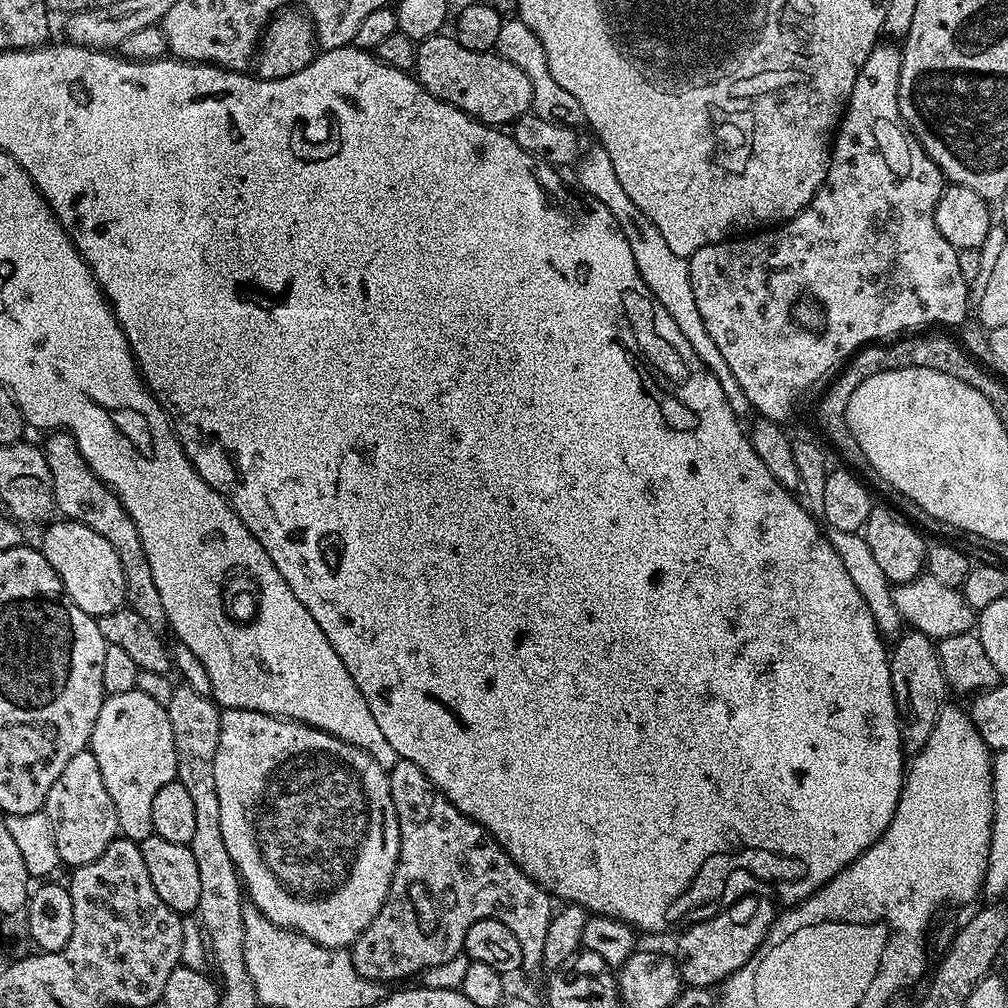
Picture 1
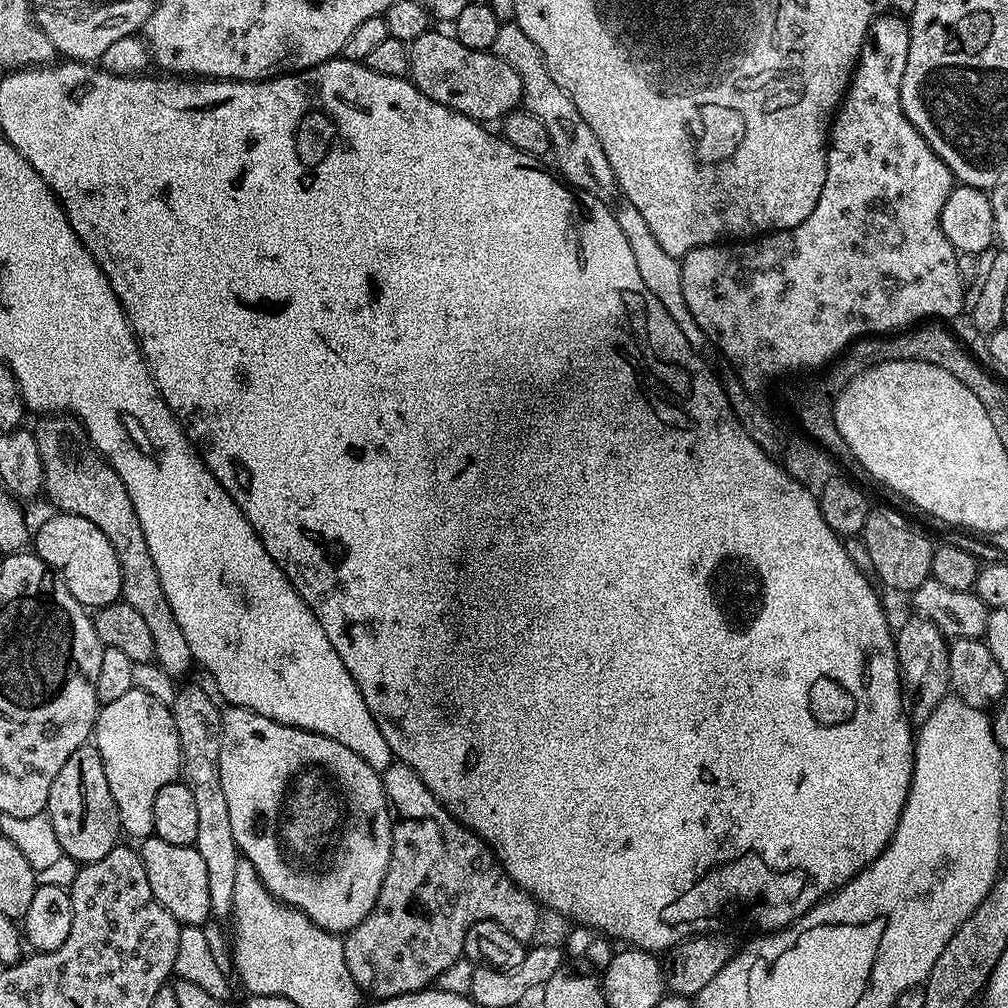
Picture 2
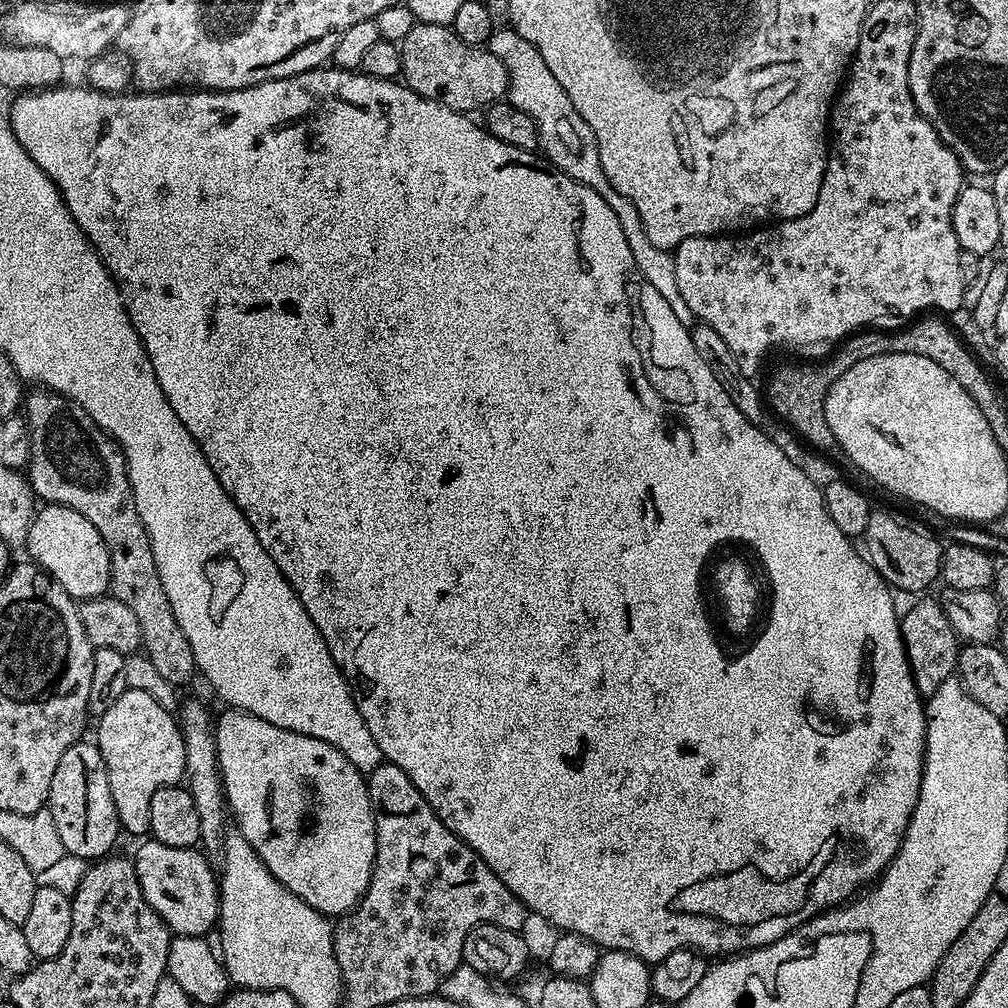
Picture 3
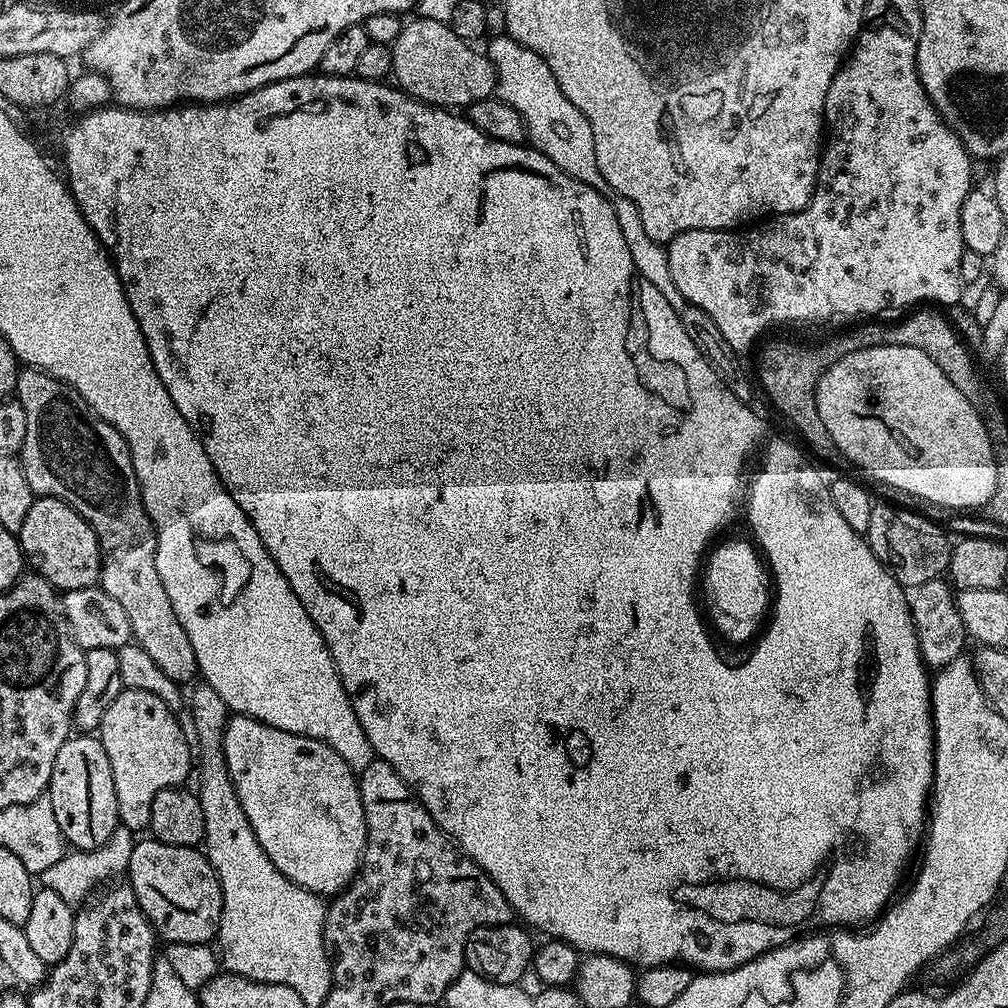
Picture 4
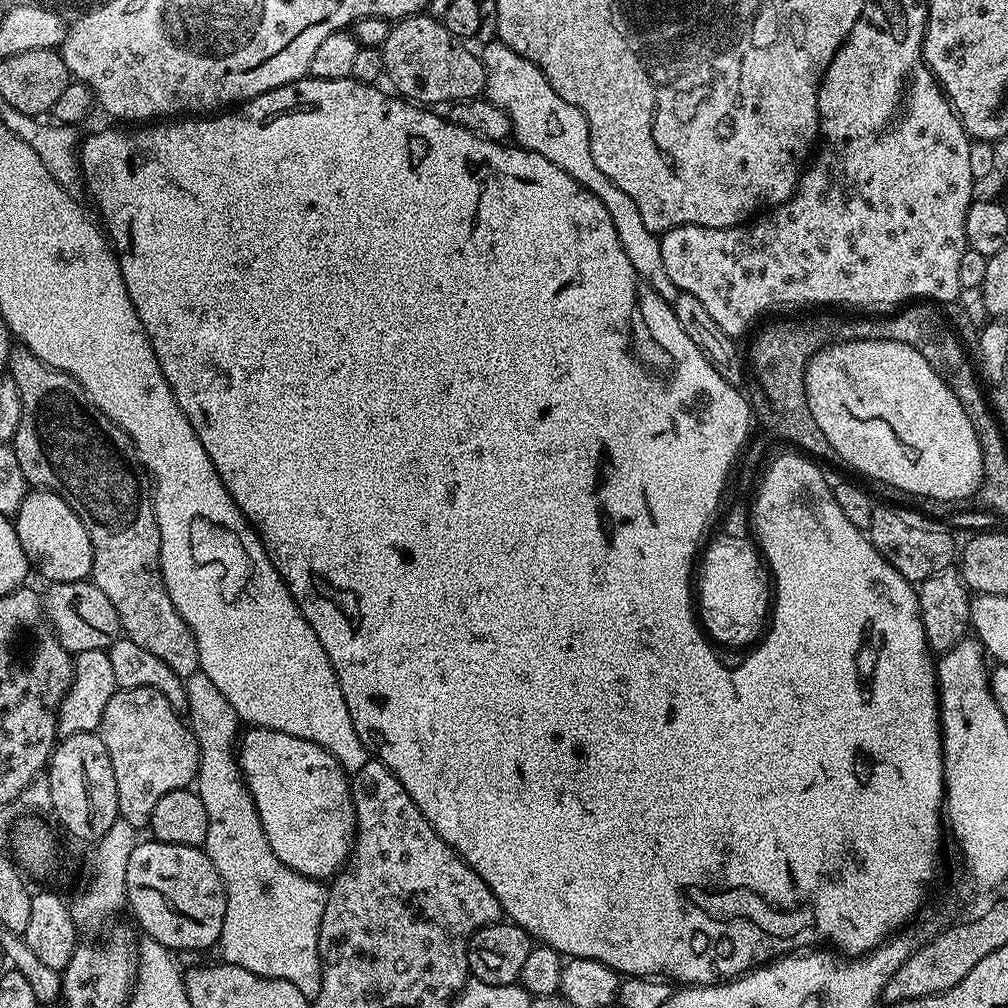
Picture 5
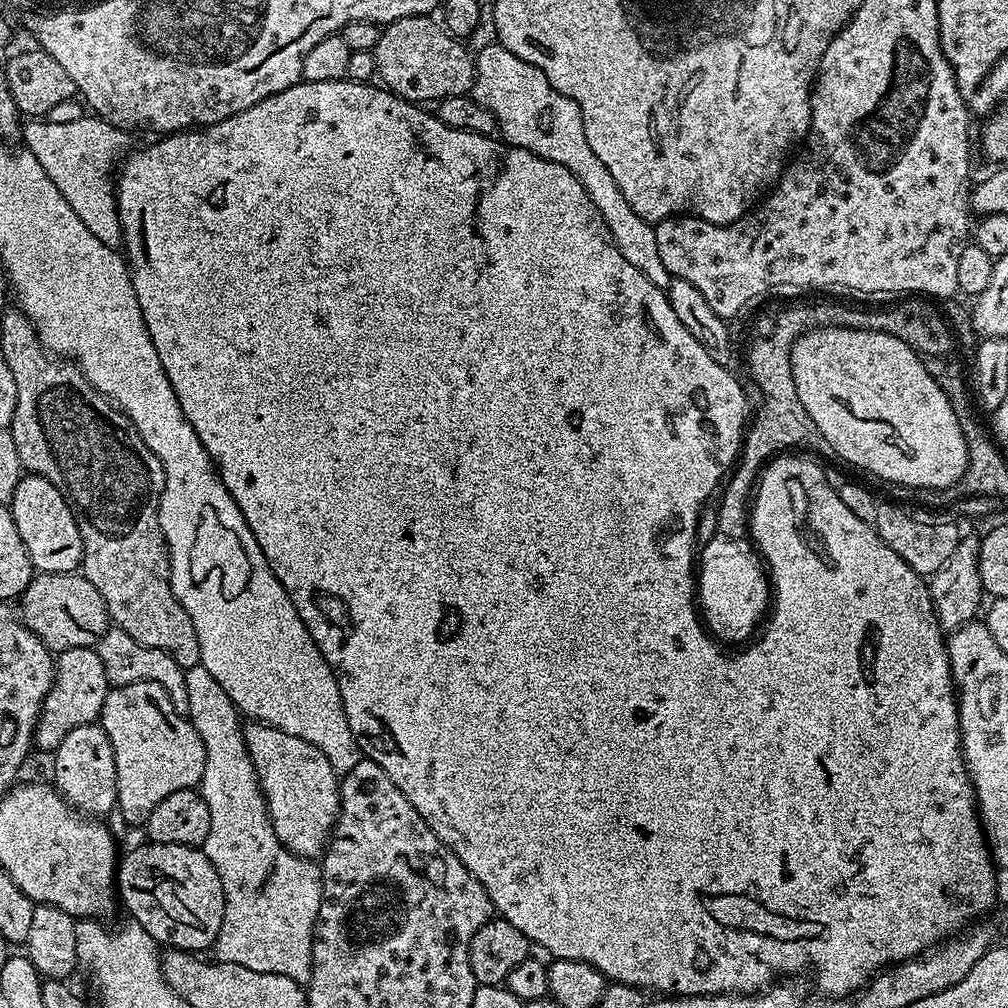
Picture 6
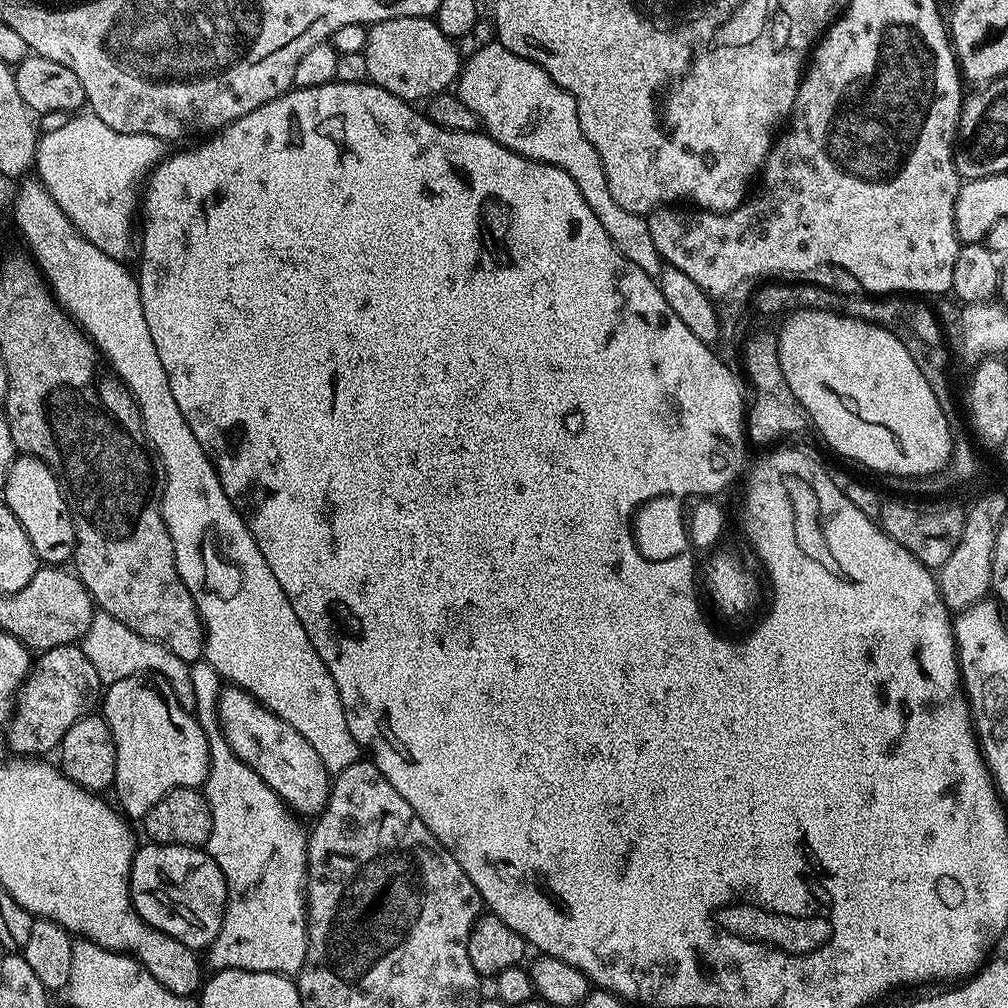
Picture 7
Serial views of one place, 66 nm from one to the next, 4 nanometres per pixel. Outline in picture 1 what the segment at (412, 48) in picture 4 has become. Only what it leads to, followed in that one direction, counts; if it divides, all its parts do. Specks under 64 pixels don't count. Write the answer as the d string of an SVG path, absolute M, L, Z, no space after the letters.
M452 34L431 36L417 43L414 75L434 98L461 108L481 124L511 125L519 116L529 115L532 106L530 78L514 62L495 51L466 50Z

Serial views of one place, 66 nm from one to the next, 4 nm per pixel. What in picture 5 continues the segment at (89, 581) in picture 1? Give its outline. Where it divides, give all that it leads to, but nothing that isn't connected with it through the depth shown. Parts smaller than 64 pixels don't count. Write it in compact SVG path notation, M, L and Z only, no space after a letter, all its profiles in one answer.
M29 490L22 498L14 517L18 542L26 554L29 565L53 584L87 580L92 574L94 550L90 546L90 534L82 526L82 518L74 514L68 503L51 490Z

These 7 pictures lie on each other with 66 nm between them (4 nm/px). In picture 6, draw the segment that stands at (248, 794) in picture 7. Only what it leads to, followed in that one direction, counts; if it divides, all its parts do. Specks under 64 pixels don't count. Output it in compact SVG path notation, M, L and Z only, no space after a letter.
M200 663L193 668L185 668L184 677L186 695L190 698L187 717L194 730L198 730L198 738L202 738L202 746L206 750L206 766L202 770L198 791L210 810L210 834L206 834L202 850L210 858L224 891L224 913L214 945L215 959L234 966L246 966L248 972L258 970L266 974L282 974L286 978L294 978L294 982L301 986L307 985L312 973L312 939L316 933L316 919L324 901L320 869L311 859L294 855L278 838L268 816L268 804L260 791L256 767L244 744L245 727L240 724L241 713L237 712L234 702L230 702L226 690L222 690L210 670Z

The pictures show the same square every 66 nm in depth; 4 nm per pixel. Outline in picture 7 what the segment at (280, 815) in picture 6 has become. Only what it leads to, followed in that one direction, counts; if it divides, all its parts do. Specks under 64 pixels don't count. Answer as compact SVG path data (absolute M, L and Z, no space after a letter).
M235 686L225 687L220 693L220 722L234 754L254 768L293 813L312 818L323 812L328 803L330 774L322 766L322 758L318 758L314 746L294 726L282 722L282 718L262 707L250 693Z

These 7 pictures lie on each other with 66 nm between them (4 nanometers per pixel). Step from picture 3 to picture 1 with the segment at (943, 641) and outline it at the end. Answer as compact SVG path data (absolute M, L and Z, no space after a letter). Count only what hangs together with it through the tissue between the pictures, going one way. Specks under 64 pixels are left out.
M908 630L895 643L896 649L890 652L890 678L896 699L896 713L900 716L899 740L905 753L915 754L922 750L922 746L926 746L926 738L930 738L930 730L934 730L934 722L940 717L941 708L945 707L944 695L949 695L950 689L932 637Z

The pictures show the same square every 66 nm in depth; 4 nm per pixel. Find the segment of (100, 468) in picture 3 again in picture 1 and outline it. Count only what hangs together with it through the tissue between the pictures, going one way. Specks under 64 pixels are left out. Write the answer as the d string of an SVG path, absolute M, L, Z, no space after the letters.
M52 430L45 436L48 437L42 441L42 447L46 466L50 466L52 471L55 507L59 515L69 520L80 520L90 526L90 530L98 530L98 534L102 534L102 538L114 546L118 562L122 562L122 574L126 578L127 607L133 608L138 618L143 618L154 631L163 633L169 627L166 610L162 610L162 598L158 598L158 586L154 586L154 574L150 574L146 550L142 550L138 526L134 526L130 514L111 488L97 478L94 470L90 470L69 432Z

